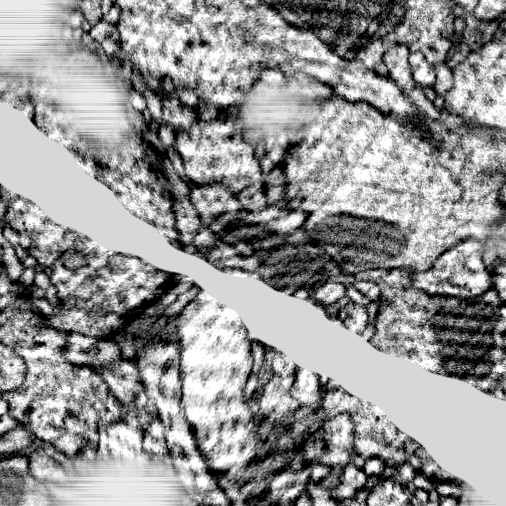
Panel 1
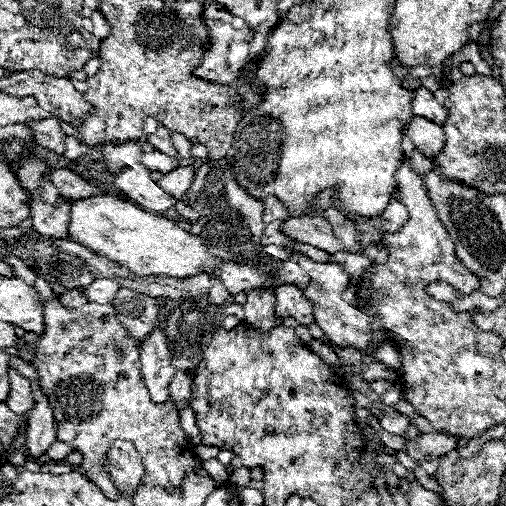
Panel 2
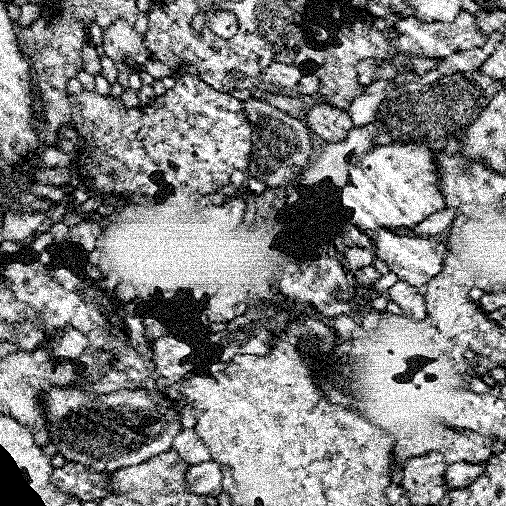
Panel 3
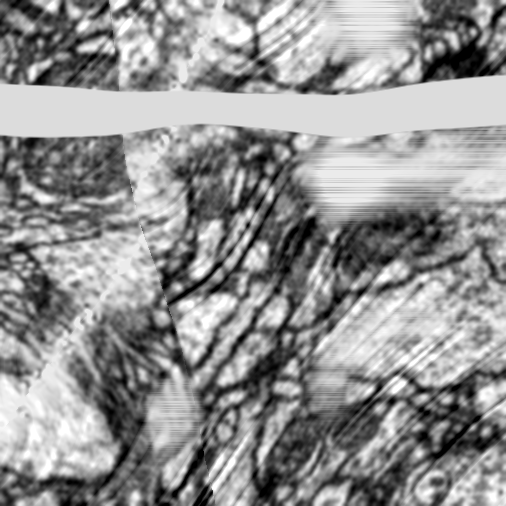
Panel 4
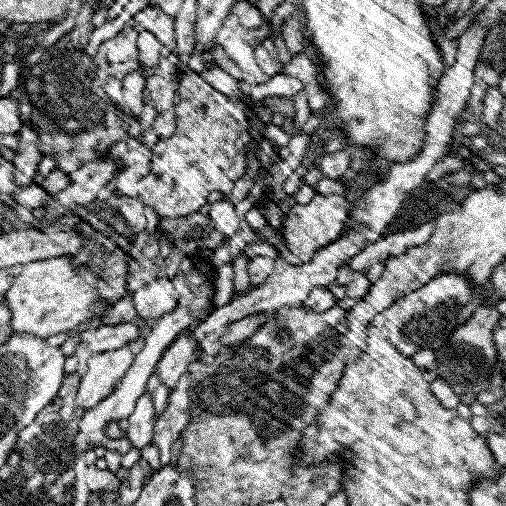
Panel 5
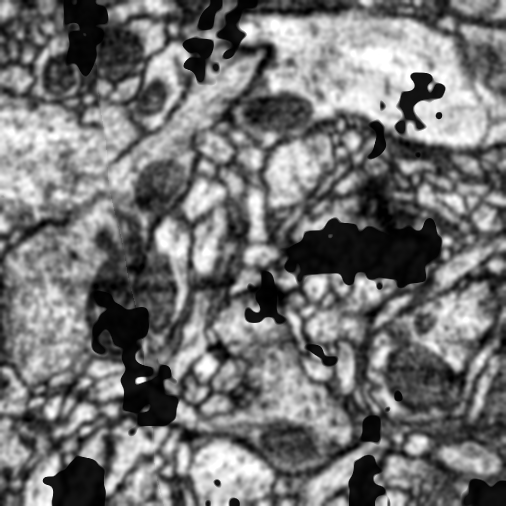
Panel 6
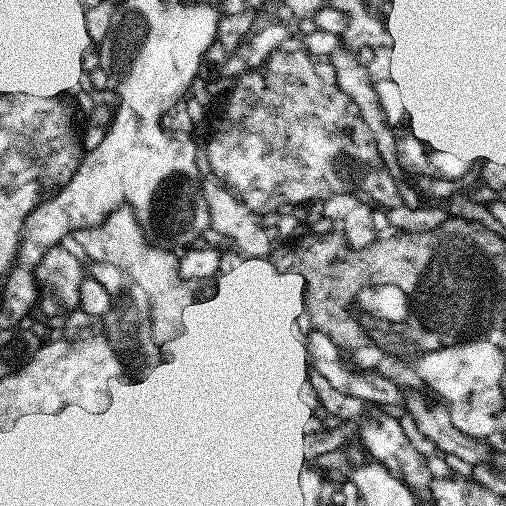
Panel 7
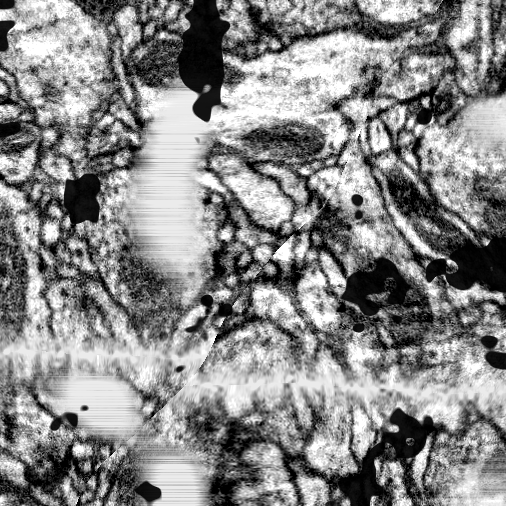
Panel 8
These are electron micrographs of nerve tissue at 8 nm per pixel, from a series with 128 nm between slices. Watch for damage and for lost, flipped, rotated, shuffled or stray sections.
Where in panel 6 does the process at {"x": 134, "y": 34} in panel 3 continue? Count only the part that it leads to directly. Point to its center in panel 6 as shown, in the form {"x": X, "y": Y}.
{"x": 486, "y": 218}

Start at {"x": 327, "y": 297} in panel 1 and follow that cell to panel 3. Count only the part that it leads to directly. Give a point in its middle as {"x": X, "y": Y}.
{"x": 355, "y": 258}

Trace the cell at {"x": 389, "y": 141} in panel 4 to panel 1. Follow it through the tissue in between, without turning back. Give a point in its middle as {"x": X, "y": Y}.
{"x": 353, "y": 316}

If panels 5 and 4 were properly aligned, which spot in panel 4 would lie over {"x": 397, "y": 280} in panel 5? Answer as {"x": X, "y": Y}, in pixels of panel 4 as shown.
{"x": 269, "y": 391}

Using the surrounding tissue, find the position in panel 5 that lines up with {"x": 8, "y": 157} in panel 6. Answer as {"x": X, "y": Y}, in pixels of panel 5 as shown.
{"x": 431, "y": 467}

